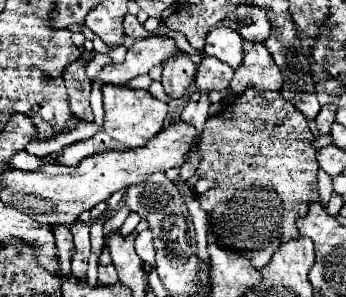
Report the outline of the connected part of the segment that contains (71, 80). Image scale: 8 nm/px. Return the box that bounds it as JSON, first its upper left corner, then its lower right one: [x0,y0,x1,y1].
[63,51,95,123]

